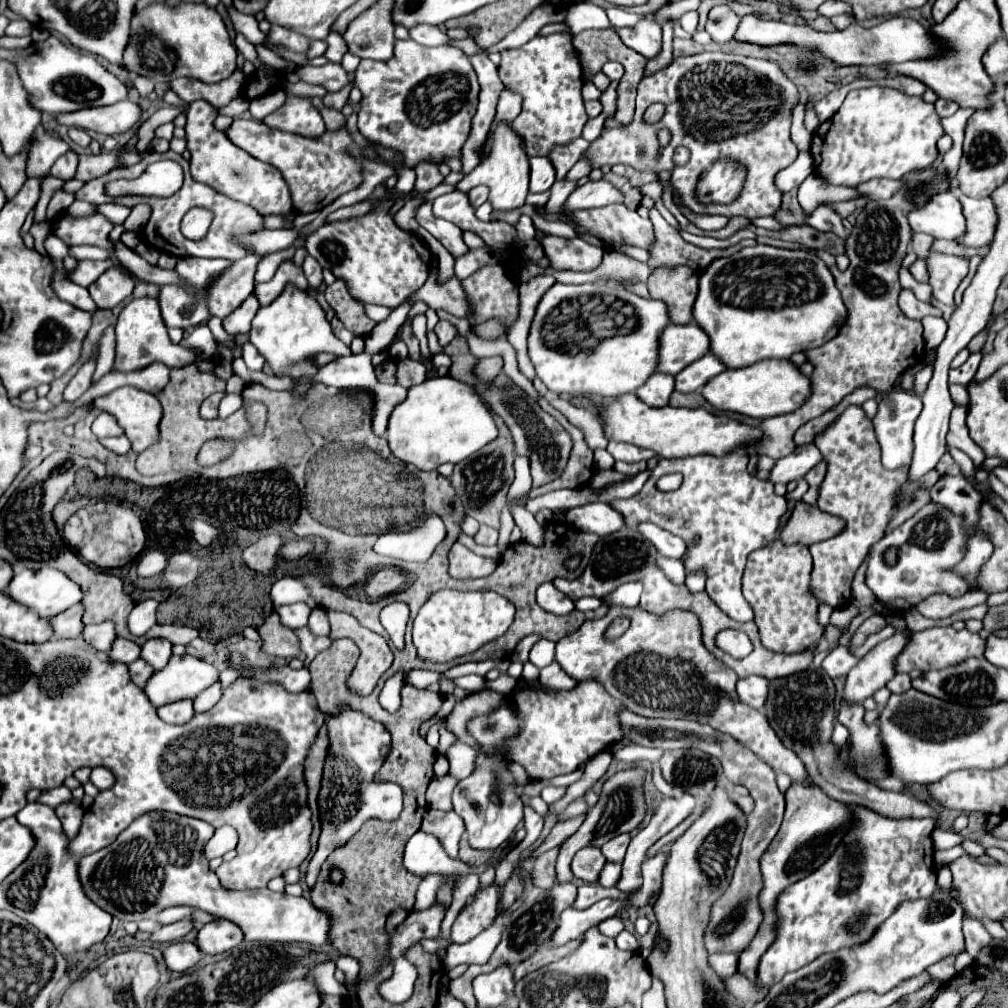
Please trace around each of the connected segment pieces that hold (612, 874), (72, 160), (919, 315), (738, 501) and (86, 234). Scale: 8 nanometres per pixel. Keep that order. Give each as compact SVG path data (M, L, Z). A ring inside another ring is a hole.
M607 863L603 867L603 873L599 875L599 883L603 887L613 887L621 877L621 863Z
M67 151L65 155L61 155L55 165L51 167L49 175L57 177L57 179L73 179L75 177L75 169L77 169L77 153L75 151Z
M903 289L901 291L901 295L899 295L899 309L903 311L903 315L905 317L909 317L909 319L917 319L917 321L921 321L923 317L927 317L927 315L941 315L941 311L935 307L935 305L929 305L929 303L923 303L923 301L919 301L911 291L907 291L907 289Z
M731 451L723 457L693 455L679 459L659 459L645 487L631 499L617 499L611 505L623 513L629 525L651 521L661 529L683 537L689 545L685 569L705 569L705 591L715 605L739 623L755 619L749 601L741 593L741 573L748 555L777 537L777 531L787 515L787 499L773 493L773 483L761 481L747 471L749 457L743 451ZM667 473L683 473L683 483L677 491L659 491L657 481ZM693 535L699 539L693 541Z
M65 213L53 223L51 231L69 247L93 245L93 247L111 249L113 243L109 239L109 233L113 227L115 225L101 213L93 213L91 217L71 217Z

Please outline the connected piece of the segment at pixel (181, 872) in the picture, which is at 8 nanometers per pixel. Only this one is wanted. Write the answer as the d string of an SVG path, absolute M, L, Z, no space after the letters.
M155 811L139 817L133 821L111 845L99 849L97 853L91 853L87 857L79 859L79 879L83 885L85 895L111 913L113 917L119 917L123 921L141 921L141 919L153 919L167 907L187 905L193 909L201 909L211 913L215 919L227 919L241 927L247 941L279 941L279 943L309 943L309 945L323 945L327 943L329 933L329 921L327 915L317 911L311 901L305 897L291 897L287 893L273 893L269 889L245 889L245 891L229 891L225 889L217 875L209 869L209 861L205 853L205 843L213 835L213 827L201 819L191 819L175 813Z

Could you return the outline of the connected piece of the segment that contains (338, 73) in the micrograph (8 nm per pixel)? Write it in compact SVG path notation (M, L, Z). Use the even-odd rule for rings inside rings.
M327 63L323 67L307 67L305 65L305 67L299 67L297 75L303 83L321 85L327 91L341 91L351 81L351 77L345 73L345 69L335 63Z

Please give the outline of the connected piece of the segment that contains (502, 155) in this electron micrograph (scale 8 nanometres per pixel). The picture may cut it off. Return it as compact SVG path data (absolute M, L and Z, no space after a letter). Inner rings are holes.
M500 123L494 132L494 140L491 143L491 153L487 159L461 183L457 183L459 191L469 191L475 185L487 185L489 187L489 203L493 209L515 209L525 203L527 187L530 180L529 157L524 151L522 139L513 131L511 124Z

